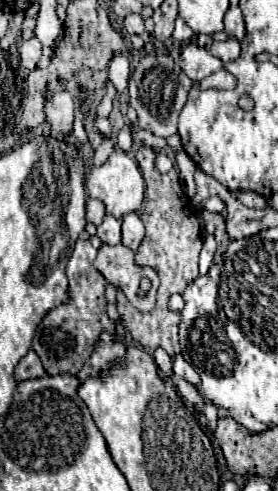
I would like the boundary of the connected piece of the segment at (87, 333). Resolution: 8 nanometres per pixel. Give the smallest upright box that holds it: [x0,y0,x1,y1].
[32,239,122,375]

